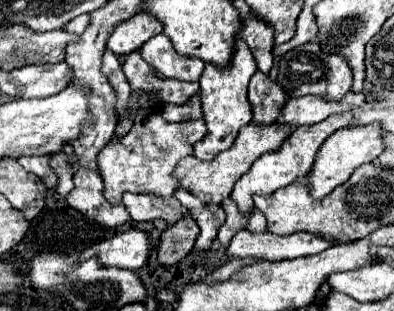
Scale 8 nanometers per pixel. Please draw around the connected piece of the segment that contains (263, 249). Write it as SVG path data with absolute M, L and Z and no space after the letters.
M240 230L228 244L226 254L232 258L252 256L258 260L288 260L288 258L300 258L300 256L312 256L326 248L330 248L332 242L322 240L320 236L314 236L310 232L296 232L290 236L278 236L272 232L250 232Z

